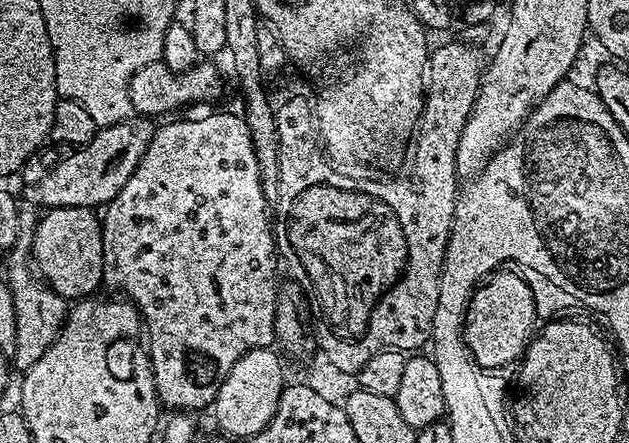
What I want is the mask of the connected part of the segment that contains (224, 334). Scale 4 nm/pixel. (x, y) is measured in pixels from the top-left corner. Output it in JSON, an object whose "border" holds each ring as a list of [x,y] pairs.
{"border":[[[210,113],[207,117],[194,117],[191,121],[174,121],[178,119],[170,119],[165,123],[159,124],[154,130],[152,139],[148,143],[148,147],[144,151],[144,155],[140,159],[140,163],[136,163],[136,171],[132,171],[132,175],[128,179],[128,183],[124,183],[124,187],[120,187],[120,195],[116,195],[116,199],[112,199],[109,205],[105,206],[104,212],[101,214],[102,222],[102,242],[104,243],[104,271],[102,272],[102,285],[105,288],[119,289],[121,296],[130,304],[138,308],[139,314],[144,322],[144,333],[148,338],[148,352],[150,355],[150,366],[154,368],[154,382],[156,383],[156,391],[158,392],[159,402],[163,406],[166,405],[170,411],[195,411],[194,409],[202,409],[213,406],[216,399],[216,391],[220,391],[220,383],[224,379],[224,375],[228,375],[228,371],[232,367],[232,363],[236,363],[236,359],[240,359],[248,351],[253,349],[268,349],[275,344],[274,336],[274,319],[276,317],[276,295],[278,294],[279,282],[274,281],[274,261],[276,265],[276,233],[272,228],[272,217],[268,212],[268,198],[262,191],[262,180],[260,179],[260,171],[256,163],[256,151],[252,147],[252,135],[248,131],[248,123],[245,116],[234,113]]]}

